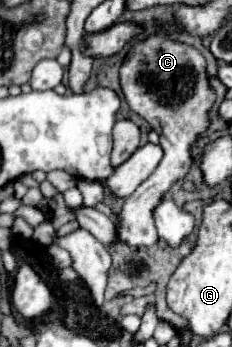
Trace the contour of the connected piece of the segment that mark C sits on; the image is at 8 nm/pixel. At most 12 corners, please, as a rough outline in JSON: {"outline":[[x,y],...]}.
{"outline":[[160,22],[128,50],[128,106],[164,158],[118,214],[118,242],[158,242],[154,206],[194,162],[216,92],[204,56]]}

